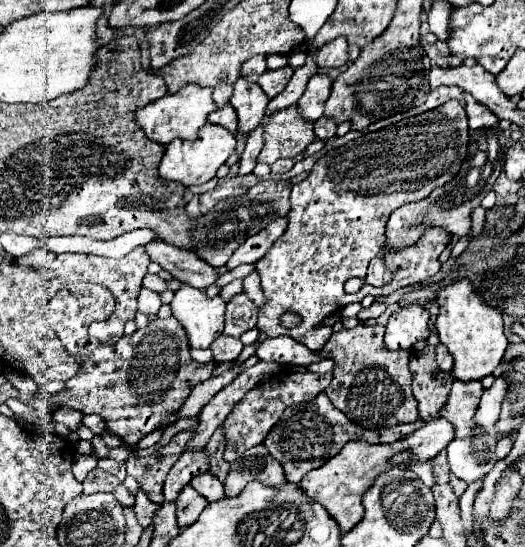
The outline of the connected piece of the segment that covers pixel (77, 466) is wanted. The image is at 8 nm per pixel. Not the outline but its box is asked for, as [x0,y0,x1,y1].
[73,454,97,482]

